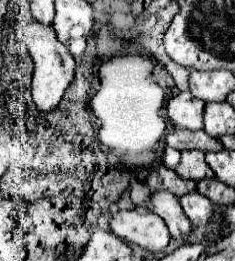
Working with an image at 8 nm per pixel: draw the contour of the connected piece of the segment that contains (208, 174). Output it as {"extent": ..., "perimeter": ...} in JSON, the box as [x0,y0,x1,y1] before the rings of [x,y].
{"extent":[176,150,214,180],"perimeter":[[[198,150],[182,152],[180,164],[176,166],[176,172],[178,172],[182,178],[192,178],[192,180],[214,178],[212,168],[208,168],[208,164],[206,164],[206,160],[204,160],[204,152],[198,152]]]}

